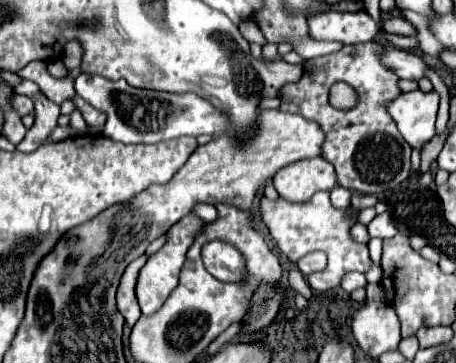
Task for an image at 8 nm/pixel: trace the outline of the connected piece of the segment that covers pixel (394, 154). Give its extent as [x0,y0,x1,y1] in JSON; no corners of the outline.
[277,41,411,195]

